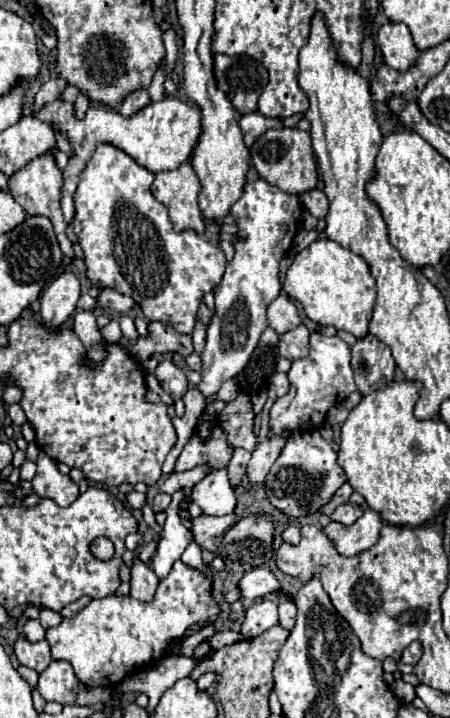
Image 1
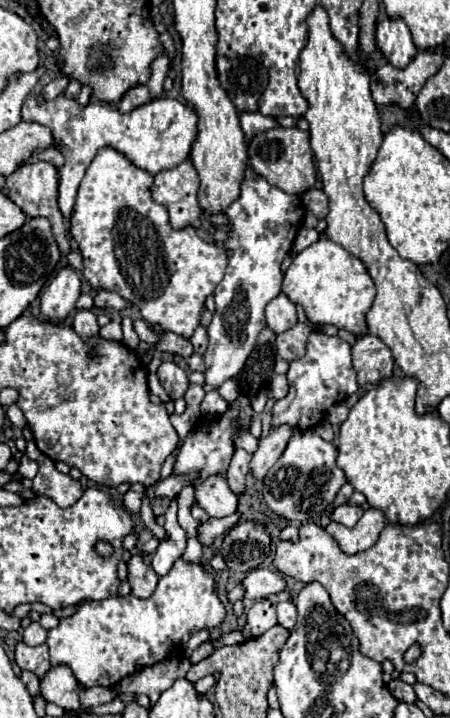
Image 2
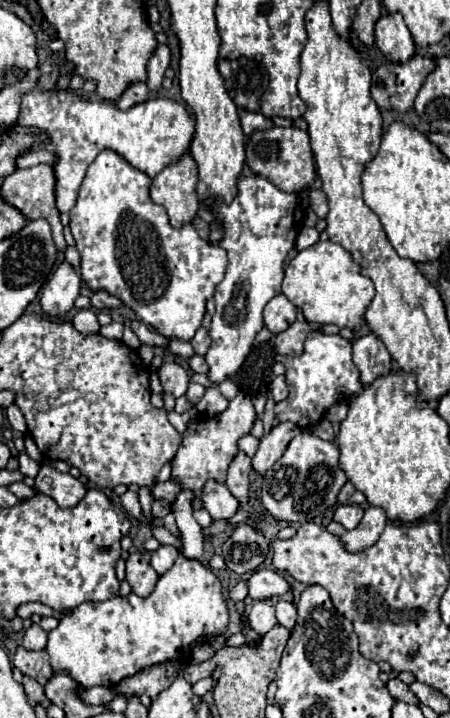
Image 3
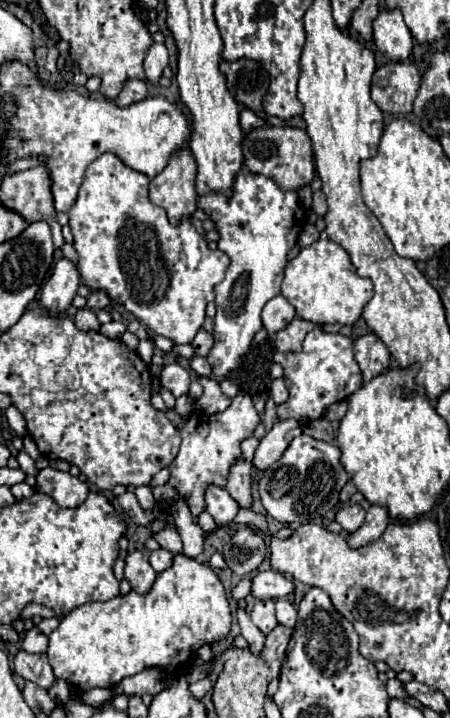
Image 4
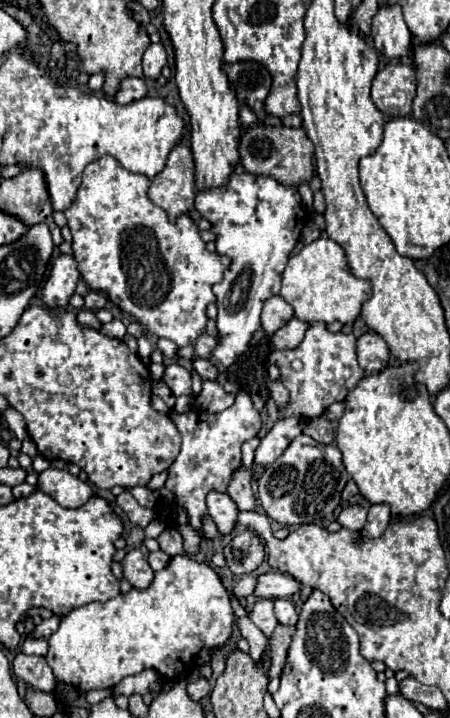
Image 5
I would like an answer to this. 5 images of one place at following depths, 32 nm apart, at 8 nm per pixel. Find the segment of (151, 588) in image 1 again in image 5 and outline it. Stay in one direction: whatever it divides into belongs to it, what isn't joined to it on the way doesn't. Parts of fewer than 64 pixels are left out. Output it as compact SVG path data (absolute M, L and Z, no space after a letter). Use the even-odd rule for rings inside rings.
M130 550L122 562L122 568L124 568L124 578L138 590L148 588L148 584L152 584L154 580L154 570L150 568L148 560L140 550Z

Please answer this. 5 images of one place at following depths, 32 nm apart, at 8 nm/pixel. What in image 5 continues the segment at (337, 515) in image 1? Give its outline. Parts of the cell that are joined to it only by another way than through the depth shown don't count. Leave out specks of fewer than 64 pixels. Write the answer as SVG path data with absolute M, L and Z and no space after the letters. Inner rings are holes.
M354 504L354 506L346 506L340 516L338 516L338 522L348 528L348 530L362 530L364 524L366 524L366 508L362 508L360 504Z

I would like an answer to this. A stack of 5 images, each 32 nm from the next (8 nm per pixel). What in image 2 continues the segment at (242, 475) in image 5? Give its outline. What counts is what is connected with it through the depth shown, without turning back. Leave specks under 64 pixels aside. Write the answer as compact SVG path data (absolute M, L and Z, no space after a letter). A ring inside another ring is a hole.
M238 448L232 456L232 462L228 466L228 484L232 488L232 492L240 494L244 490L244 478L248 474L248 462L250 462L250 454L244 452L242 448Z

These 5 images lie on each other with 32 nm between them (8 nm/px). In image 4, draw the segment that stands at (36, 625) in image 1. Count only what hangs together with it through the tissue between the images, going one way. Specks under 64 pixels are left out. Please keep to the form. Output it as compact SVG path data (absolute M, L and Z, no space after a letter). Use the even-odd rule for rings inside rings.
M34 626L32 630L28 630L26 636L24 636L24 640L22 640L22 648L24 648L26 652L32 652L32 654L42 654L42 652L46 652L46 646L48 646L48 636L42 634L42 632L38 630L38 626Z

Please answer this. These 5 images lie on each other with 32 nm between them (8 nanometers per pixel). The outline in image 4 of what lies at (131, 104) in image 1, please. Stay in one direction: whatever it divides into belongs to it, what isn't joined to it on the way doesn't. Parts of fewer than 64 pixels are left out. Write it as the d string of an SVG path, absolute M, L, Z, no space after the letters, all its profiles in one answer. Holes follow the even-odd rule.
M128 80L124 90L120 92L120 96L116 98L116 104L120 108L126 108L128 104L134 104L134 102L140 102L148 96L148 88L146 88L146 82L144 80Z

